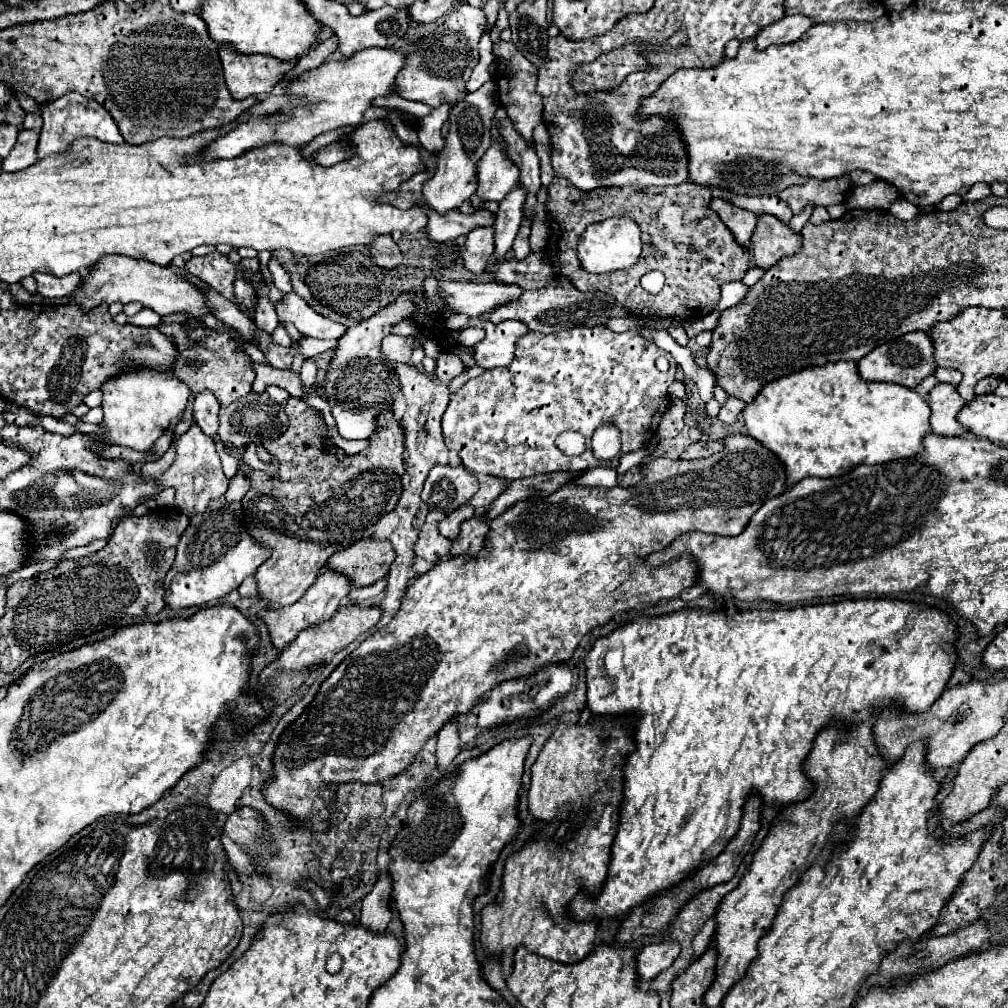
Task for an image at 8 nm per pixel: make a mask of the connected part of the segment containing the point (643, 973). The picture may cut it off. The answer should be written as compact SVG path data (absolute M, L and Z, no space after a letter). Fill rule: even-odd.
M660 943L660 945L648 945L642 949L642 953L636 957L636 973L638 983L652 981L656 975L666 971L674 959L680 953L678 943Z

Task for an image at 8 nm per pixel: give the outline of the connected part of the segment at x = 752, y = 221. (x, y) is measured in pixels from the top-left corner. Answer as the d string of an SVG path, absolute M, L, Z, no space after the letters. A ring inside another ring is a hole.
M718 197L712 199L710 207L712 207L712 211L718 213L722 223L732 231L734 239L742 247L746 247L750 237L752 237L752 233L754 233L754 227L756 227L756 215L746 211L746 209L736 207L736 205L732 205L732 203L724 201L724 199L718 199Z

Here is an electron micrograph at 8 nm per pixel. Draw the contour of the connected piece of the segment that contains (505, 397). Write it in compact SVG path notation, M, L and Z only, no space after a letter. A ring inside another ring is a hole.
M596 325L592 329L576 327L550 335L530 331L516 345L516 357L508 367L490 369L462 385L456 393L452 393L450 405L442 417L444 441L450 449L458 451L468 471L494 475L510 481L550 471L576 473L592 467L616 469L620 457L612 461L594 459L590 449L590 439L594 431L604 423L612 423L614 427L618 427L622 433L622 455L646 445L656 435L658 423L670 405L668 385L674 381L674 373L674 357L662 351L654 341L642 337L638 331L614 333L606 325ZM662 355L670 361L670 371L666 373L656 369L656 359ZM564 431L578 431L586 437L586 451L582 453L582 461L574 461L556 447L556 437Z

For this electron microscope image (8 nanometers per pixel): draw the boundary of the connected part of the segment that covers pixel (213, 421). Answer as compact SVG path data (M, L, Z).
M202 391L196 395L194 409L192 409L194 421L210 437L214 437L218 431L218 409L220 409L220 403L212 391Z

